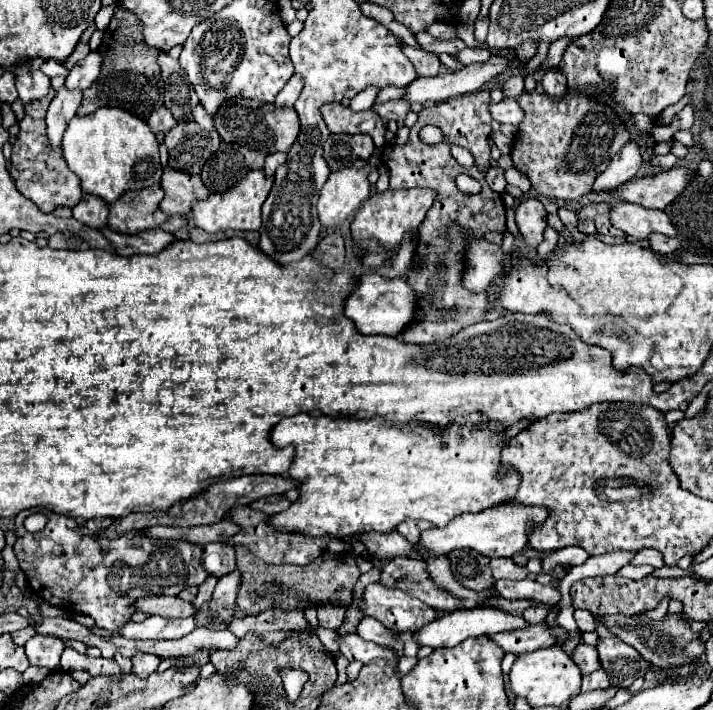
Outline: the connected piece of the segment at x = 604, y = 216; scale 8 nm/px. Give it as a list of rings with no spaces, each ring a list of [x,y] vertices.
[[[590,203],[578,211],[578,219],[594,221],[599,234],[613,237],[624,237],[625,234],[610,223],[610,205],[608,203]]]

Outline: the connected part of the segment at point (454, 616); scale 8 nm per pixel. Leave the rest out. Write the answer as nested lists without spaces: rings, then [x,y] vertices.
[[[478,607],[478,609],[458,609],[452,611],[448,615],[442,615],[440,619],[424,625],[420,631],[414,631],[414,641],[424,647],[454,647],[460,641],[468,639],[468,637],[480,637],[480,635],[488,635],[488,633],[500,633],[500,631],[512,631],[512,629],[520,629],[520,627],[528,627],[530,623],[522,617],[522,615],[514,615],[508,611],[498,611],[494,607]]]

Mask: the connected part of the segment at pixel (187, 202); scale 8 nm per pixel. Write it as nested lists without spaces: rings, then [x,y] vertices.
[[[170,167],[164,169],[162,181],[164,199],[160,203],[160,211],[166,215],[182,215],[190,213],[194,201],[202,201],[210,195],[210,191],[202,185],[200,175],[186,175],[182,171],[174,171]]]

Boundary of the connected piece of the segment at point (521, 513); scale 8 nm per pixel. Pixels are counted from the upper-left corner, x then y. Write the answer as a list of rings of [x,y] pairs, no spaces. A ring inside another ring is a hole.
[[[496,505],[480,513],[462,513],[452,519],[444,529],[432,527],[420,535],[420,551],[432,555],[448,555],[454,549],[472,549],[488,557],[512,557],[522,551],[526,545],[526,525],[542,523],[546,519],[544,507],[526,507],[526,505]]]

